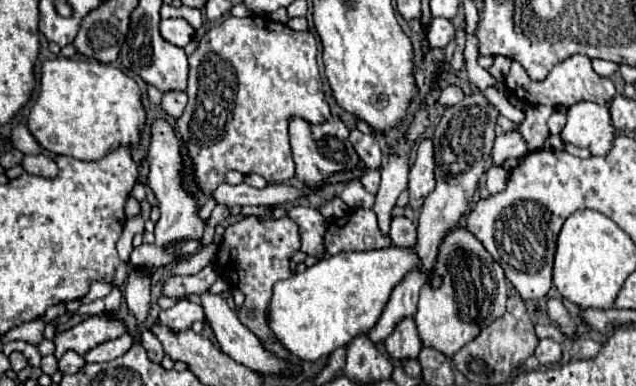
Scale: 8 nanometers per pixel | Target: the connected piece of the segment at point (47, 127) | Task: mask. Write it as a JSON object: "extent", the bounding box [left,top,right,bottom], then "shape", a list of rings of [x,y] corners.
{"extent":[29,57,147,161],"shape":[[[59,57],[45,61],[41,69],[41,93],[29,115],[29,131],[41,143],[43,149],[57,155],[67,155],[81,161],[95,161],[105,157],[117,147],[133,149],[141,141],[141,131],[147,125],[147,113],[141,103],[139,85],[127,77],[121,69],[97,61],[79,61]]]}

